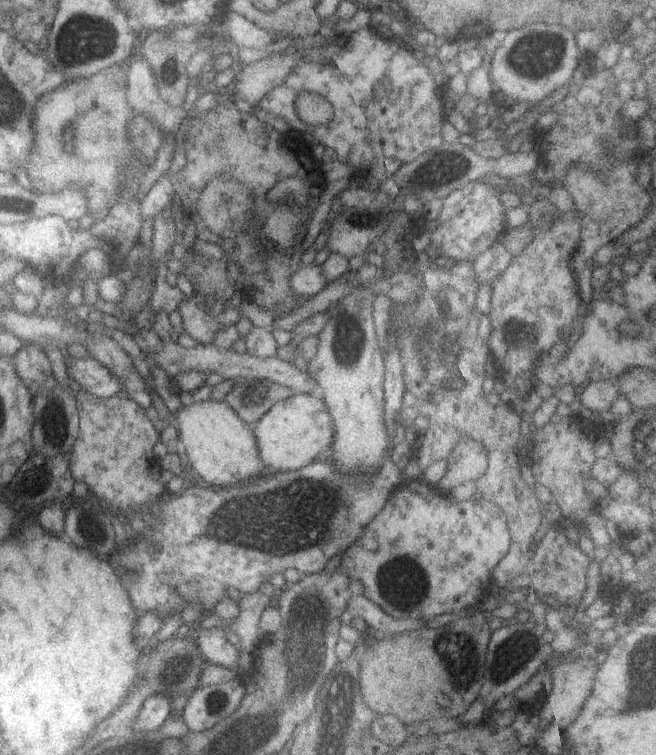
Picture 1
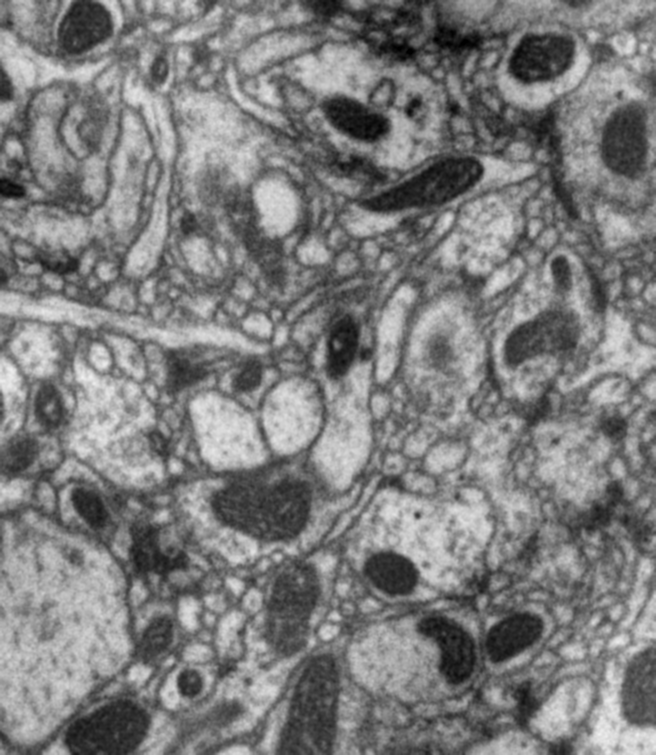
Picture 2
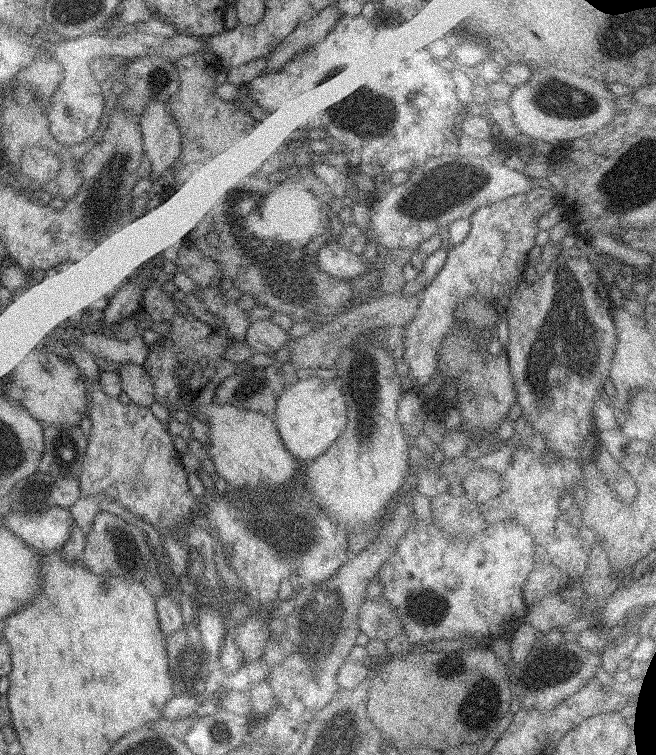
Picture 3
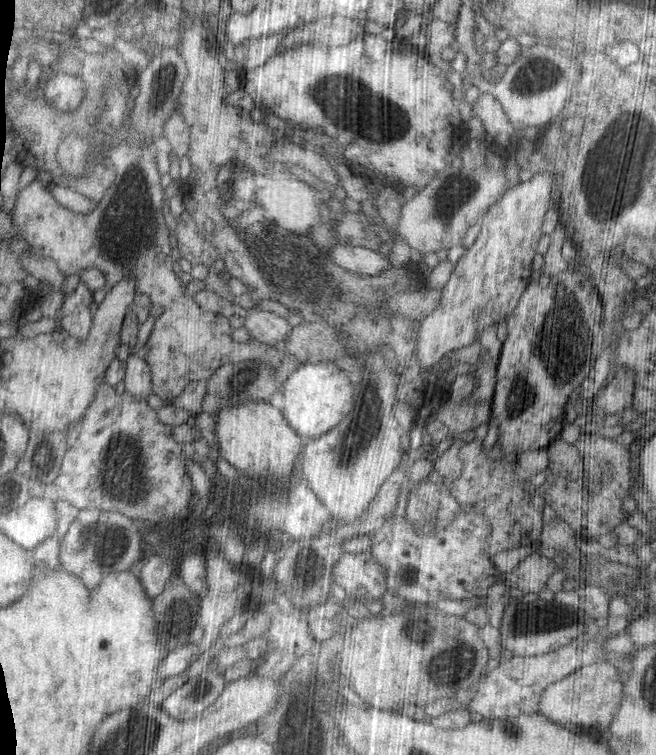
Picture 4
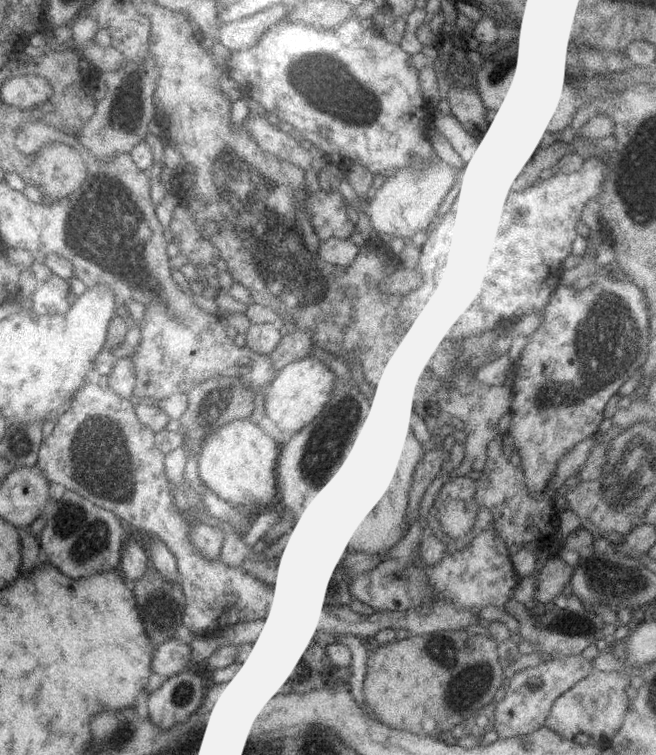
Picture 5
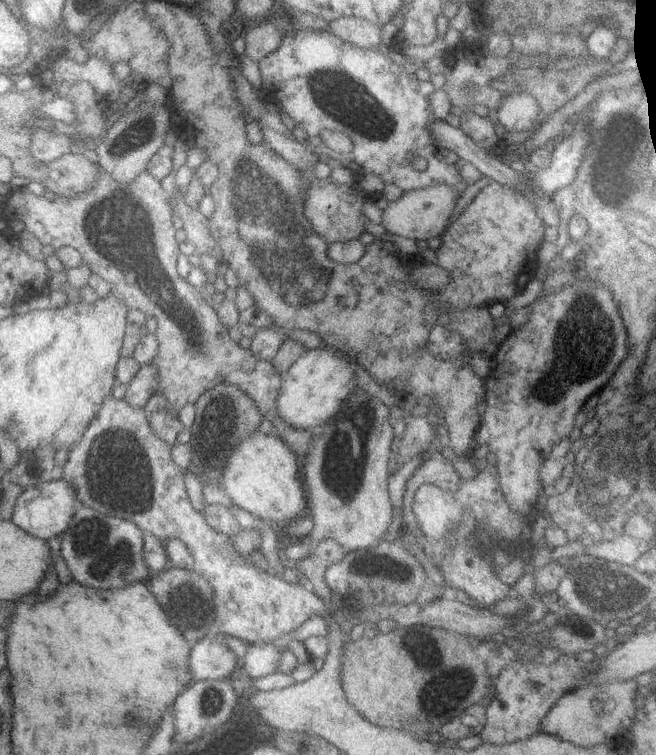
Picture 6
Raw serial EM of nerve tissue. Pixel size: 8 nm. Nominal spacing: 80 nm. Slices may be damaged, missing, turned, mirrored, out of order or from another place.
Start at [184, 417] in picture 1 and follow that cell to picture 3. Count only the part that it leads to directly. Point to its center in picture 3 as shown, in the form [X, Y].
[245, 447]

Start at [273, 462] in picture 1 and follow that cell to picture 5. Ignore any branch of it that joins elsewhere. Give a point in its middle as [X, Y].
[301, 391]

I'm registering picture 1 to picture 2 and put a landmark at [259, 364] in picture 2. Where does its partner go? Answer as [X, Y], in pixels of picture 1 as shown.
[263, 384]

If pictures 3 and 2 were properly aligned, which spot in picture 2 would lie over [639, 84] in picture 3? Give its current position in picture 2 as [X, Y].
[609, 28]

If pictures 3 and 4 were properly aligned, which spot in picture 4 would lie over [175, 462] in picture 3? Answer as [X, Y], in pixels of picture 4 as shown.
[166, 447]

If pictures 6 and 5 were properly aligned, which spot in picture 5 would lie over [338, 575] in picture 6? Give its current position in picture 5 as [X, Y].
[358, 587]

